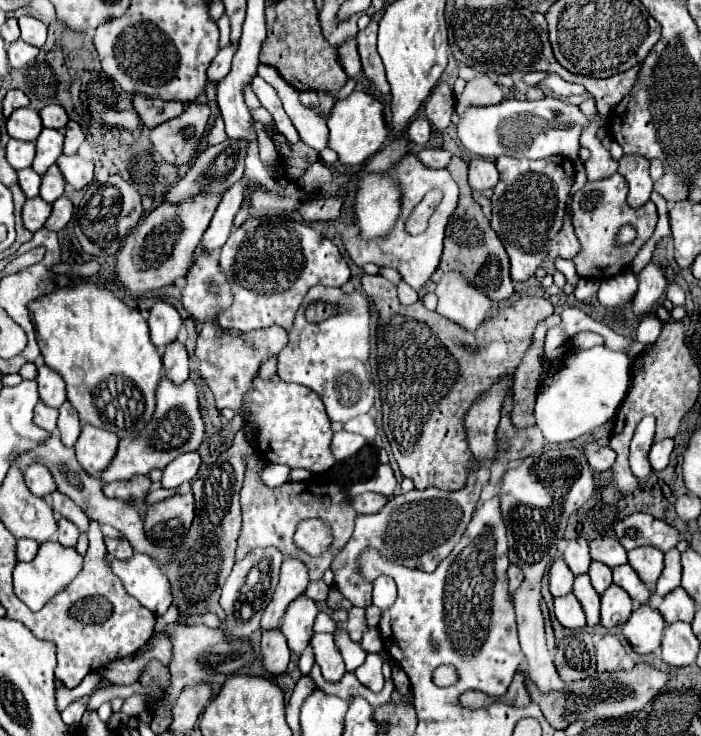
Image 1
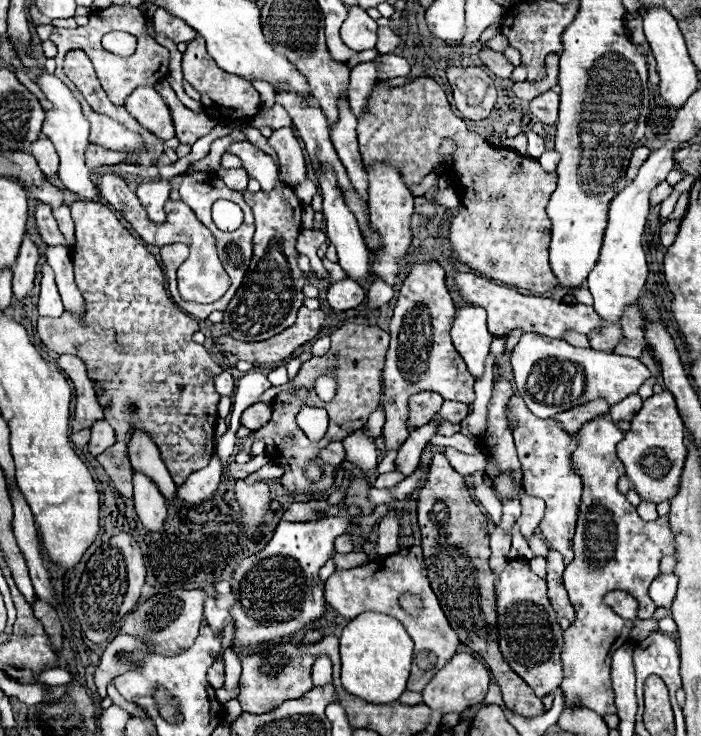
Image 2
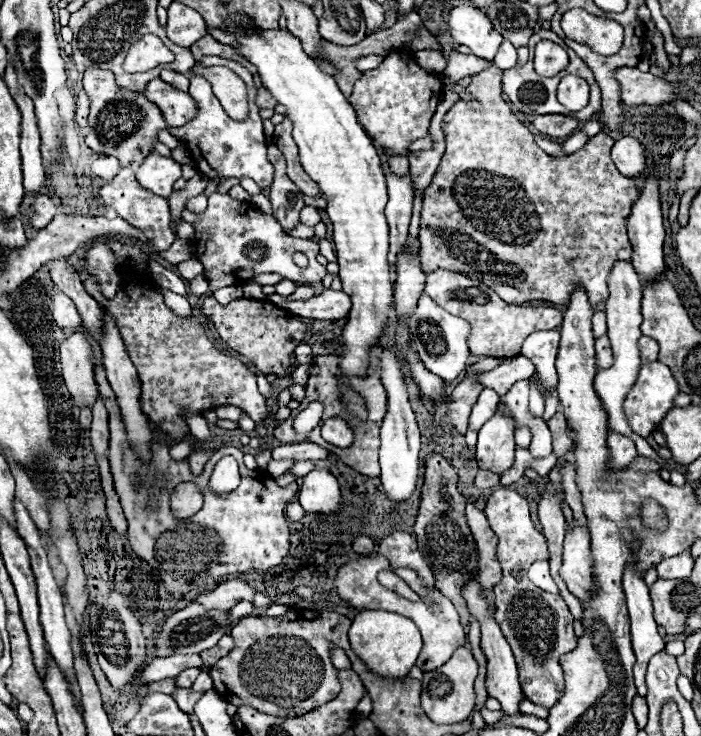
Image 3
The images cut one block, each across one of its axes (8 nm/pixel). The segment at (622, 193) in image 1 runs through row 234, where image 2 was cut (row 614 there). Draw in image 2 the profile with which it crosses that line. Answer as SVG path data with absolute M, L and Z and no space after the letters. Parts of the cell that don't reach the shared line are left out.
M608 416L590 420L578 430L578 448L572 456L574 470L584 482L584 494L576 522L574 560L564 570L564 586L576 610L576 622L564 632L562 690L568 706L578 700L582 708L592 708L600 716L616 714L610 688L610 656L628 640L632 628L632 620L616 616L602 598L610 590L624 590L638 600L638 618L650 618L656 606L648 596L648 588L660 574L662 556L676 552L668 518L644 522L616 488L618 478L624 476L624 464L616 456L616 444L622 436L624 432Z

